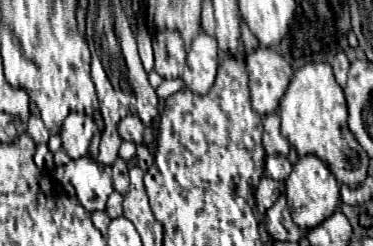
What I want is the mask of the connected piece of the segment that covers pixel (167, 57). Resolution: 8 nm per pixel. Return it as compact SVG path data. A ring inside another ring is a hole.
M159 32L153 38L155 72L161 78L177 78L185 68L185 48L179 32Z

